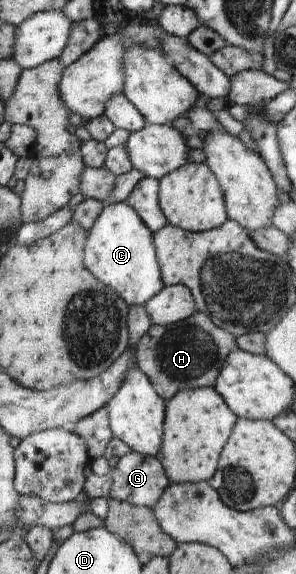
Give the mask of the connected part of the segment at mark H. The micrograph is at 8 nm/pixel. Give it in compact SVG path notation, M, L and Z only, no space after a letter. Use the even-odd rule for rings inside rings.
M195 312L191 320L174 325L152 325L135 349L135 364L148 377L158 396L166 402L180 390L213 387L232 350L238 348L236 338L214 324L213 318Z

